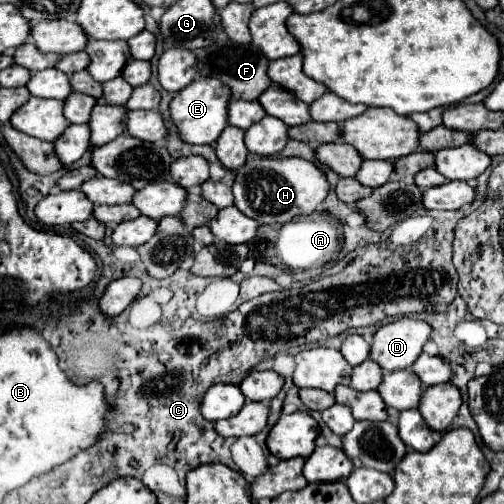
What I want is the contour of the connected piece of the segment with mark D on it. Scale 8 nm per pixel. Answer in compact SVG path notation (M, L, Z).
M399 318L375 332L369 358L383 370L409 368L419 358L423 344L429 340L429 334L431 328L427 322Z

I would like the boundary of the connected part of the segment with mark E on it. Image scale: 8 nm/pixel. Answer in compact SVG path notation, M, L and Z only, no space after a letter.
M197 78L183 90L179 90L171 102L171 118L181 130L181 138L189 144L215 144L223 128L227 126L227 106L231 102L229 88L217 78Z

